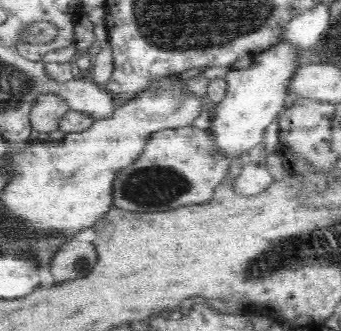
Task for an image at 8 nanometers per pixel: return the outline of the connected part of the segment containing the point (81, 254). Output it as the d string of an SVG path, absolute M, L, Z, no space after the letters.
M76 238L67 240L59 246L59 250L49 262L53 276L52 284L85 278L97 264L96 260L97 251L93 243L79 241Z

